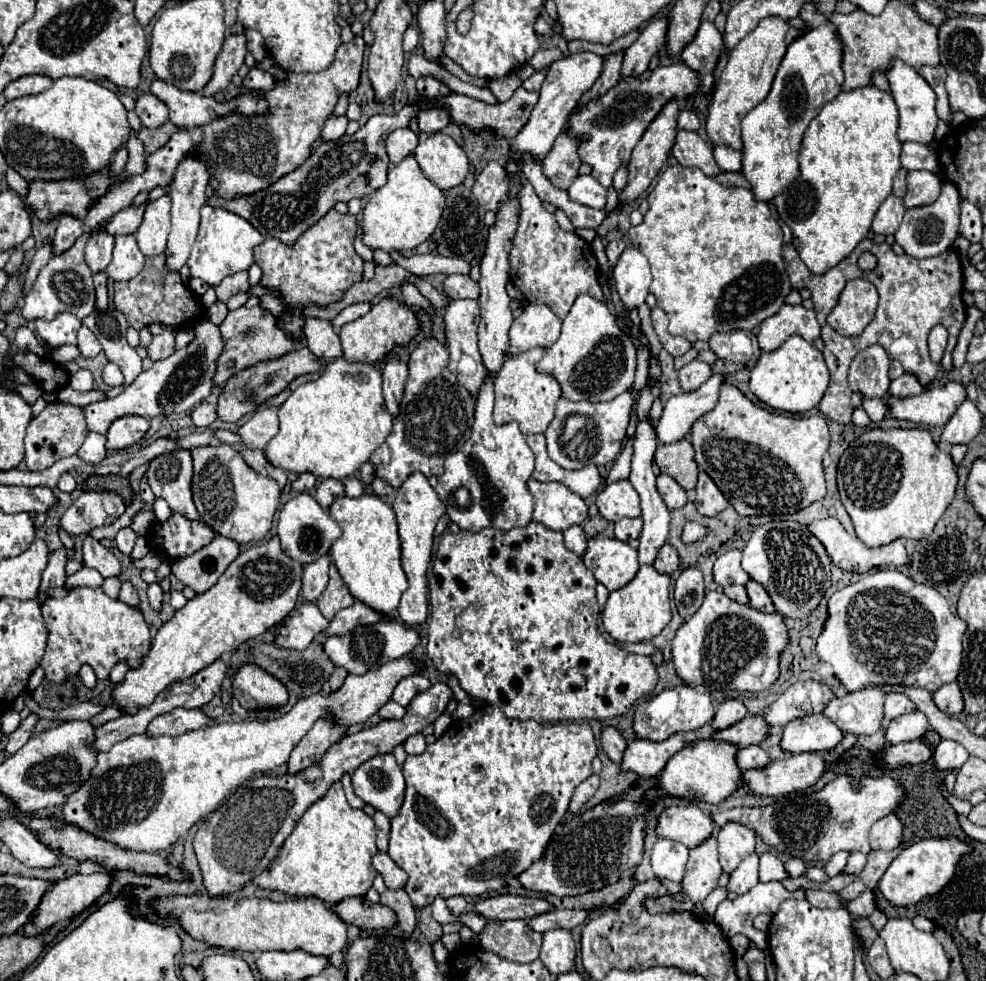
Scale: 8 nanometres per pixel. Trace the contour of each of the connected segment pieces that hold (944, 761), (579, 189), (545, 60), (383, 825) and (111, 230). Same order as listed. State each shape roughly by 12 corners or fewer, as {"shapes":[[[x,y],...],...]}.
{"shapes":[[[942,739],[934,751],[936,771],[960,769],[968,751]],[[580,175],[570,187],[572,201],[592,209],[606,207],[606,189]],[[538,49],[528,61],[536,71],[562,57],[558,49]],[[380,811],[372,815],[380,851],[388,849],[390,821]],[[148,201],[124,207],[106,221],[114,237],[136,233]]]}

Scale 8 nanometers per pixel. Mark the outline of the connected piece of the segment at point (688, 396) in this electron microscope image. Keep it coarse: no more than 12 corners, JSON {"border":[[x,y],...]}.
{"border":[[722,375],[670,397],[658,441],[676,443],[716,405]]}

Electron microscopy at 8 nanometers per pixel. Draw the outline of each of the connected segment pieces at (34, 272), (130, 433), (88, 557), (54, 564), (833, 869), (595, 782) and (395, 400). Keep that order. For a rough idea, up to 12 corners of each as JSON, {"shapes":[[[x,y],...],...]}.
{"shapes":[[[48,241],[36,251],[24,277],[26,297],[40,269],[52,259],[52,245]],[[128,415],[108,429],[108,449],[128,449],[150,429],[146,417]],[[86,537],[82,565],[104,579],[120,577],[120,561],[96,539]],[[66,549],[50,555],[42,573],[38,601],[46,599],[48,587],[64,587],[68,561]],[[848,851],[836,853],[828,865],[826,873],[830,877],[838,875],[848,861]],[[596,773],[584,779],[570,801],[570,811],[578,811],[596,793],[600,779]],[[390,355],[382,379],[392,417],[404,395],[408,367]]]}

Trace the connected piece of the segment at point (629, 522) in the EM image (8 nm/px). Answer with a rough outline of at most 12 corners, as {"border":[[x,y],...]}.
{"border":[[642,517],[620,519],[614,527],[616,539],[640,537]]}

